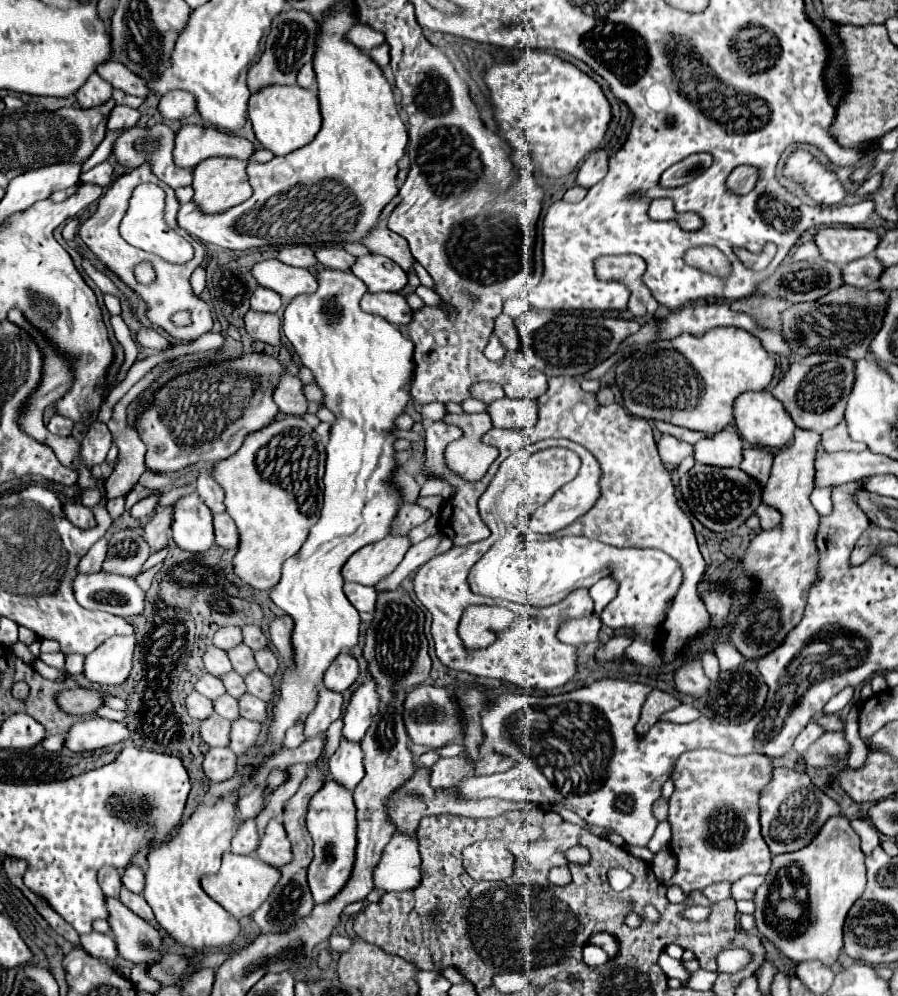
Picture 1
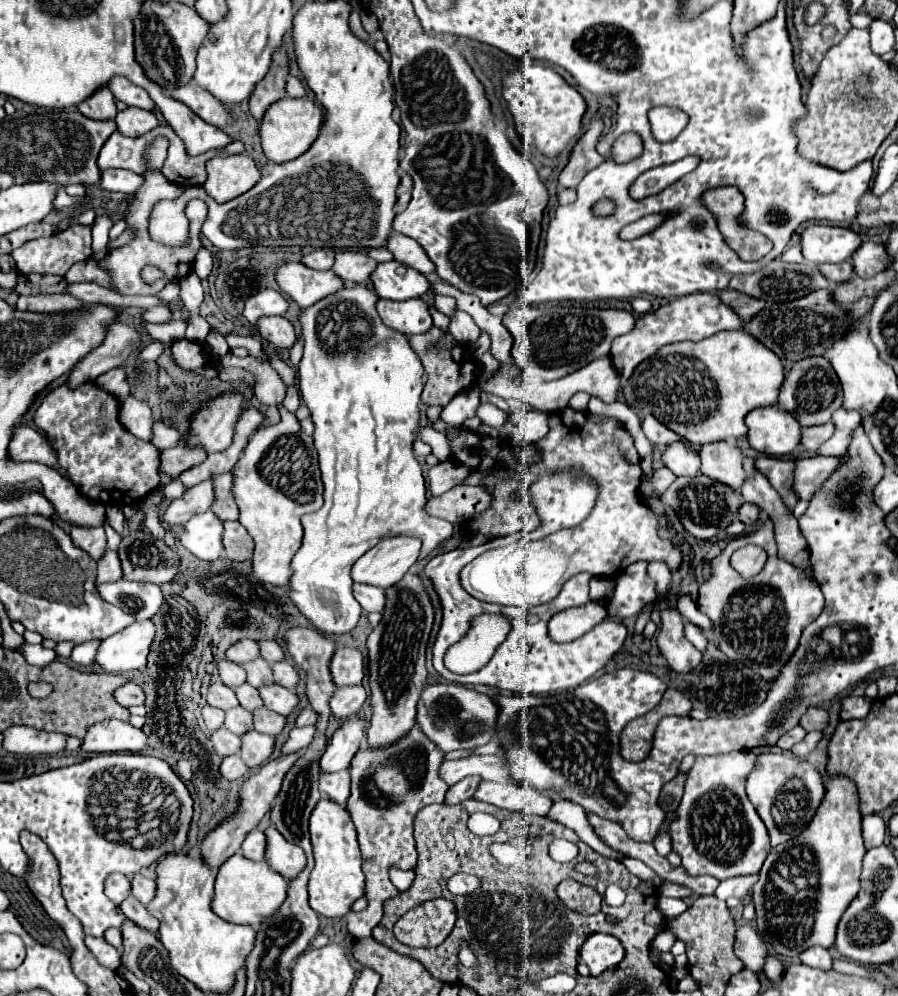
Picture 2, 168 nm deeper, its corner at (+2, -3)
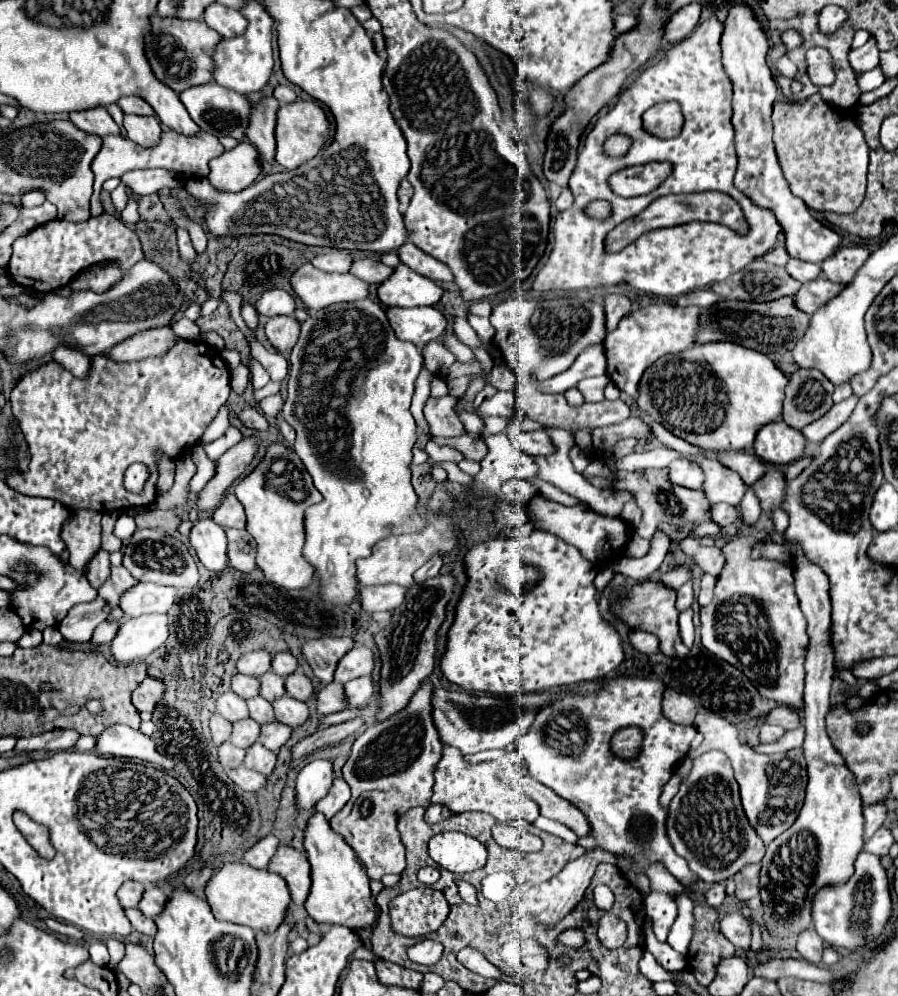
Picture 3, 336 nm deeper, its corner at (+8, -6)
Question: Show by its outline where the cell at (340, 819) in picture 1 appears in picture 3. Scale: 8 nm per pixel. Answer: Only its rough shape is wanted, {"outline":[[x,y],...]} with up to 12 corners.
{"outline":[[322,813],[306,827],[308,915],[354,931],[378,909],[356,853]]}

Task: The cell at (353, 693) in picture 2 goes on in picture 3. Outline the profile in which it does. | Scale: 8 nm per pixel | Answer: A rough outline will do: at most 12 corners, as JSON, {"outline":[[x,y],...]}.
{"outline":[[370,675],[348,681],[346,699],[350,707],[366,705],[374,695]]}

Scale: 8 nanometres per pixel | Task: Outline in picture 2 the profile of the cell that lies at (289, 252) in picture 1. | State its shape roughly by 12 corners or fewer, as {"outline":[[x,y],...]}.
{"outline":[[318,248],[302,256],[312,270],[330,270],[334,250]]}

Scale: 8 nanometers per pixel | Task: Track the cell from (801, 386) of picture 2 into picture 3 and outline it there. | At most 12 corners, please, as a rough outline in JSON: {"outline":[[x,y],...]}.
{"outline":[[798,369],[786,387],[784,421],[802,429],[832,407],[834,385]]}

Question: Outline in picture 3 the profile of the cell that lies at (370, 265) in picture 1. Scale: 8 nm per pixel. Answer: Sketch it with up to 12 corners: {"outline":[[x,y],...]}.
{"outline":[[396,267],[378,285],[384,307],[432,307],[444,289]]}

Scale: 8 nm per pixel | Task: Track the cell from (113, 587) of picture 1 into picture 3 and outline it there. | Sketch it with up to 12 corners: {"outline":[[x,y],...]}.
{"outline":[[138,583],[122,595],[128,617],[166,613],[176,589]]}

